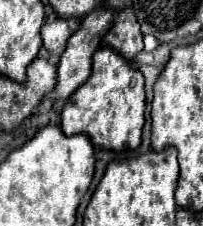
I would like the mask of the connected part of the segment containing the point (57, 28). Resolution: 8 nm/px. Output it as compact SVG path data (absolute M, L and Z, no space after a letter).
M56 19L42 27L42 43L46 51L54 57L62 55L66 49L68 37L80 27L78 19Z

